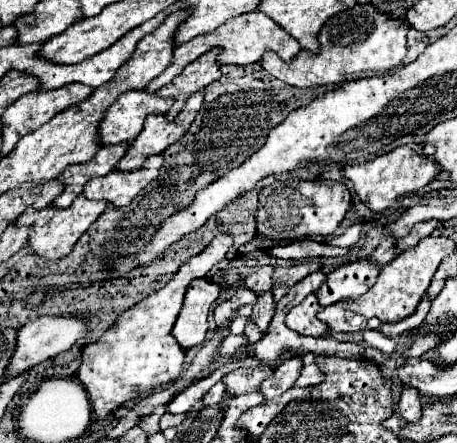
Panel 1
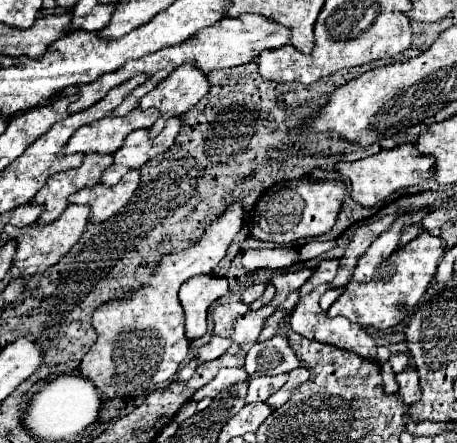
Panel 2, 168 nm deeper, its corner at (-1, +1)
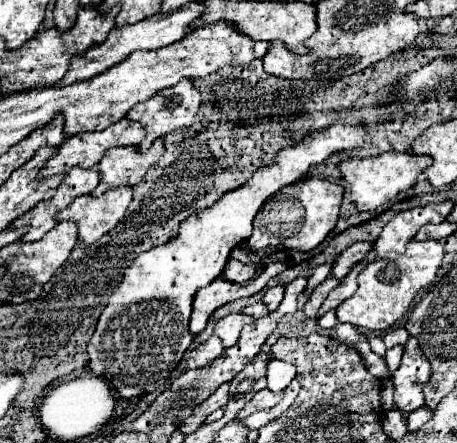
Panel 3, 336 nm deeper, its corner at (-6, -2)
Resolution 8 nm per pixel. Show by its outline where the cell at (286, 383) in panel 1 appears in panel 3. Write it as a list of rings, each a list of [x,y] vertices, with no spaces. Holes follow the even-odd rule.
[[[263,389],[263,391],[255,393],[253,399],[239,411],[237,419],[243,419],[243,417],[247,417],[247,415],[251,415],[255,411],[261,411],[261,409],[269,409],[269,407],[277,405],[281,399],[283,399],[283,393],[273,393],[269,389]]]

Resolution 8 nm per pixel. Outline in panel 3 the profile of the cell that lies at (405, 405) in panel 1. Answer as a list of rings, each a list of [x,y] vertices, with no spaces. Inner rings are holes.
[[[415,337],[405,343],[405,353],[397,371],[391,373],[395,387],[395,407],[403,413],[411,413],[425,405],[423,387],[431,379],[431,365],[425,359]]]

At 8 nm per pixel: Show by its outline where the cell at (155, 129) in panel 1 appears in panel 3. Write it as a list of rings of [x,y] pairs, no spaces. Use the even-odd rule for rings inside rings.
[[[155,139],[147,153],[139,153],[137,147],[113,147],[109,149],[97,165],[101,175],[99,187],[91,191],[91,195],[101,195],[109,189],[123,187],[123,185],[137,185],[147,169],[159,161],[163,155],[163,139]]]

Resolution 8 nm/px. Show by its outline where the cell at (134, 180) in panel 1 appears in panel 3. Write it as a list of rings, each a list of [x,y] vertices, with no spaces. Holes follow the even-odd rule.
[[[115,187],[101,197],[83,195],[75,199],[67,209],[59,211],[59,215],[55,217],[57,221],[77,223],[79,241],[93,245],[123,219],[131,203],[131,195],[131,187]]]

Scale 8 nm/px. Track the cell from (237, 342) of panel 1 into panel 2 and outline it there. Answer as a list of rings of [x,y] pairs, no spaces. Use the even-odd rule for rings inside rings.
[[[212,336],[212,340],[206,344],[206,346],[202,346],[200,350],[198,350],[198,360],[202,360],[202,362],[208,362],[208,360],[216,360],[218,356],[222,356],[228,348],[230,348],[230,338],[220,338],[220,336]]]

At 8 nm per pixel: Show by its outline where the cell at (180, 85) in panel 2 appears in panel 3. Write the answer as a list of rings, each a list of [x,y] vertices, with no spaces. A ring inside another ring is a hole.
[[[181,79],[177,85],[165,87],[151,99],[131,107],[131,111],[127,111],[127,119],[137,121],[147,135],[163,137],[171,131],[189,127],[199,105],[201,95],[191,85],[191,79]]]

